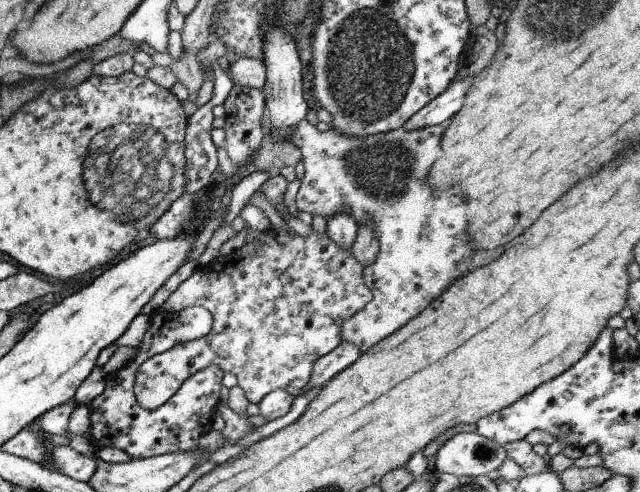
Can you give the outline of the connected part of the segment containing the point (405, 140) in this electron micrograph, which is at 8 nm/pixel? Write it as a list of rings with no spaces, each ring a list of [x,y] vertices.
[[[302,119],[296,125],[294,133],[290,133],[287,139],[287,142],[300,149],[301,161],[304,164],[304,175],[294,198],[296,209],[320,216],[324,221],[328,221],[338,213],[348,213],[348,217],[352,217],[356,225],[370,227],[378,241],[378,254],[375,256],[375,261],[361,271],[371,299],[360,311],[354,313],[354,316],[340,323],[342,341],[356,345],[361,353],[370,350],[378,344],[378,341],[382,341],[402,328],[402,325],[406,325],[410,318],[416,317],[434,299],[440,297],[456,277],[488,265],[494,259],[498,259],[506,249],[506,246],[500,245],[492,251],[474,253],[470,239],[464,239],[466,215],[464,215],[462,195],[452,191],[430,191],[428,187],[422,185],[422,179],[428,167],[438,157],[440,133],[442,133],[440,124],[412,129],[412,131],[404,129],[402,125],[386,133],[348,137],[338,129],[328,129],[320,133],[315,126]]]

